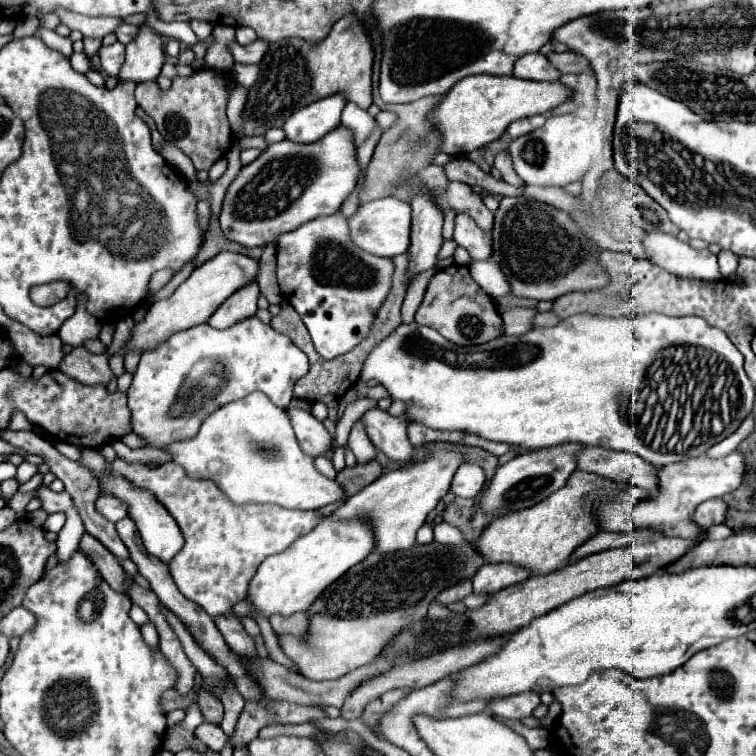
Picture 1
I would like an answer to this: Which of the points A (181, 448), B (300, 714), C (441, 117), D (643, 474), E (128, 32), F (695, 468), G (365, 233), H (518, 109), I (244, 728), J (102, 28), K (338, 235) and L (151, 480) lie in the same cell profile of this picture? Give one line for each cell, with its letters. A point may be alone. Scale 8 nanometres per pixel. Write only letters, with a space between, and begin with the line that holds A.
A
B I
C H
D
E
F
G
J
K
L

